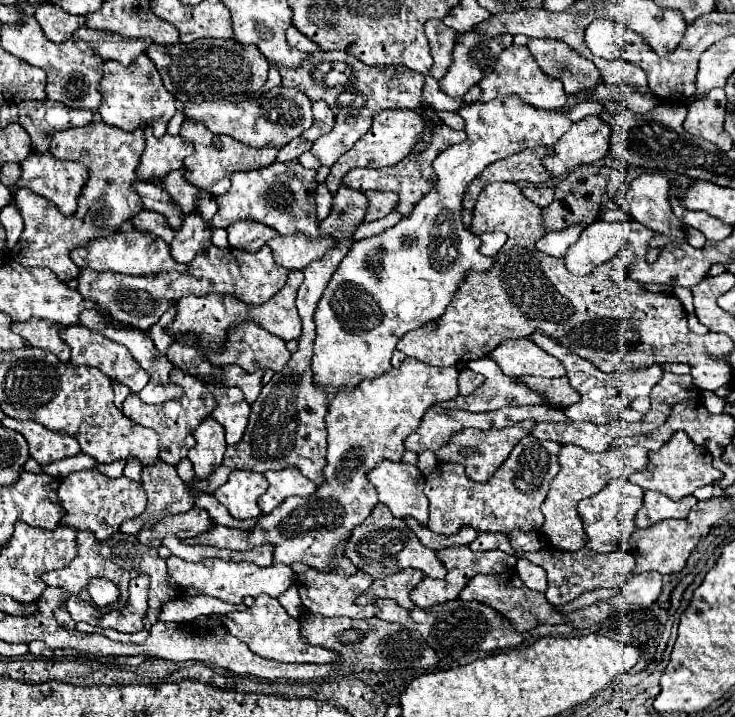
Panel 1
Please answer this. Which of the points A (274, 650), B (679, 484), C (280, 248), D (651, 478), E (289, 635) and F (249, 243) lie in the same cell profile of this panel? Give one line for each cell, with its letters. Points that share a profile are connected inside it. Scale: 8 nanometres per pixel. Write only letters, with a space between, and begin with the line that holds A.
A E
B D
C
F

